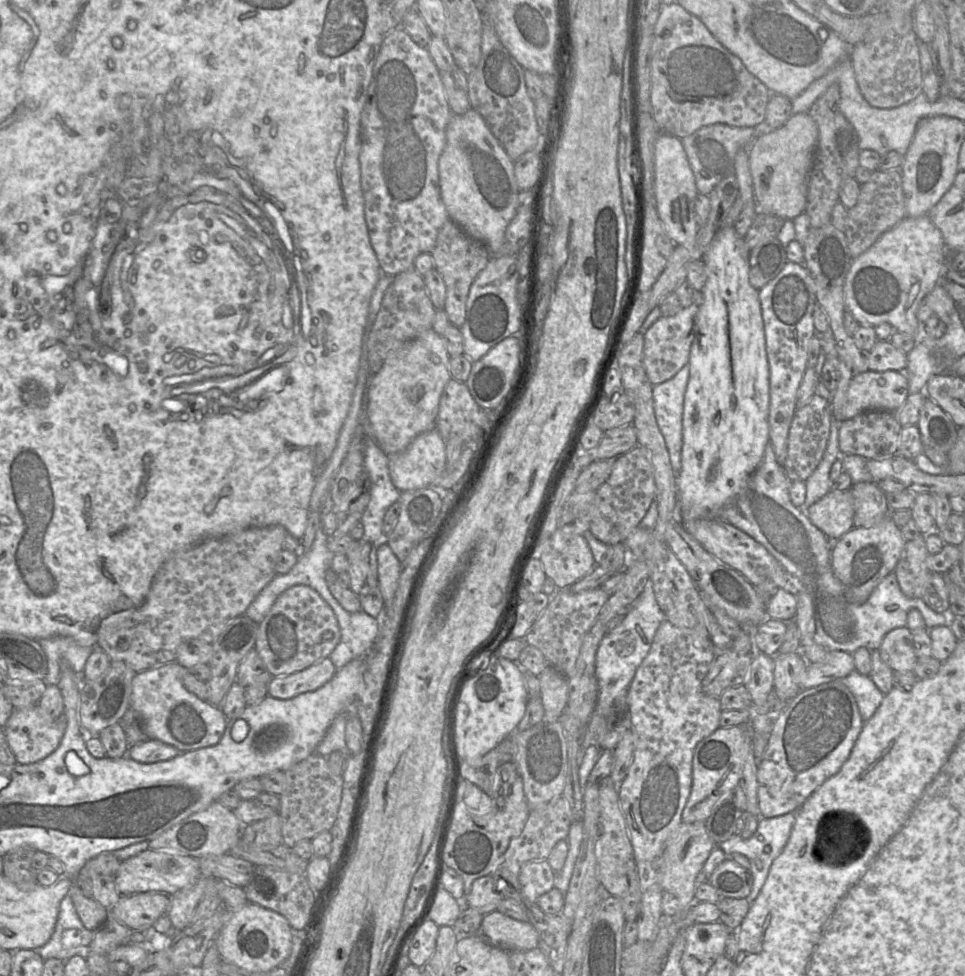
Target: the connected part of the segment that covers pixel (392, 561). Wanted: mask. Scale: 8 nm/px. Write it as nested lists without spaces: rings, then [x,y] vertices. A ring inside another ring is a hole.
[[[382,540],[377,547],[378,587],[385,602],[391,602],[398,587],[401,562],[387,542]]]

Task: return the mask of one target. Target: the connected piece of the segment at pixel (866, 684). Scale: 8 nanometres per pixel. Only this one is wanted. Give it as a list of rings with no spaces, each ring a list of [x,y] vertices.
[[[856,670],[847,677],[836,680],[842,682],[852,692],[863,722],[868,722],[882,704],[885,695],[877,688],[870,676],[864,676]]]

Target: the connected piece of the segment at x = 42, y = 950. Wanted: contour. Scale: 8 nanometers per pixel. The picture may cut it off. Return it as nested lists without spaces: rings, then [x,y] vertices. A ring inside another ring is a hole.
[[[67,894],[60,902],[59,913],[54,932],[50,940],[35,950],[43,960],[57,958],[68,960],[74,955],[86,957],[87,947],[95,931],[88,930],[82,924],[71,897]]]

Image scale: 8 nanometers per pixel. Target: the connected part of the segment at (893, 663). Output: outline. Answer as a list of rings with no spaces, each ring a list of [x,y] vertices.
[[[907,626],[886,634],[879,651],[894,672],[914,672],[918,658],[913,646],[913,632]]]

